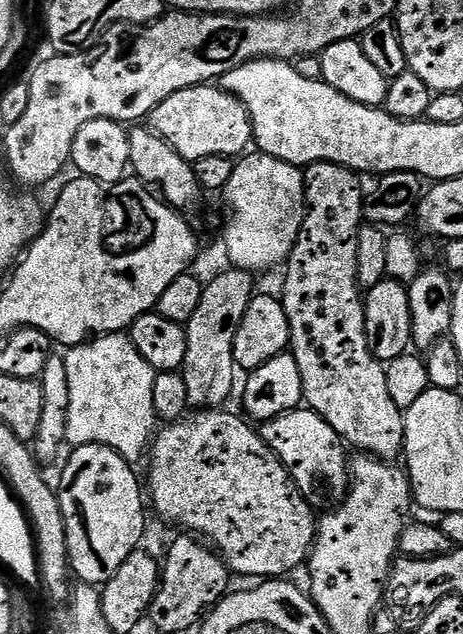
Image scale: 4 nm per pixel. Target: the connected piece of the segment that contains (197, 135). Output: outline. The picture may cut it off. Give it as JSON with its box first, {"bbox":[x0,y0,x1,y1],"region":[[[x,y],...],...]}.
{"bbox":[147,85,253,164],"region":[[[220,85],[188,87],[179,93],[171,93],[171,97],[167,97],[167,101],[163,101],[149,114],[147,123],[156,135],[163,137],[163,141],[167,141],[167,145],[171,145],[171,149],[175,149],[175,153],[179,153],[179,157],[188,159],[192,164],[198,163],[203,157],[244,156],[253,143],[253,126],[247,109],[230,91],[224,91]]]}

